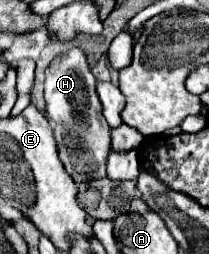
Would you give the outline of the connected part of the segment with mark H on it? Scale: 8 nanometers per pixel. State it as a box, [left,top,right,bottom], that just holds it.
[45,49,111,183]

